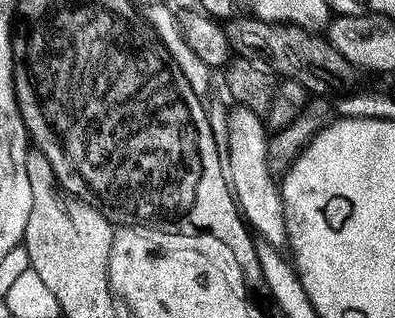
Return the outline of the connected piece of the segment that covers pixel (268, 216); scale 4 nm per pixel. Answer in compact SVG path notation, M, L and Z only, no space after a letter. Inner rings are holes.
M235 108L227 126L227 150L231 153L229 185L246 221L262 241L283 248L287 241L287 217L283 211L283 191L269 170L269 130L264 119L253 111Z

